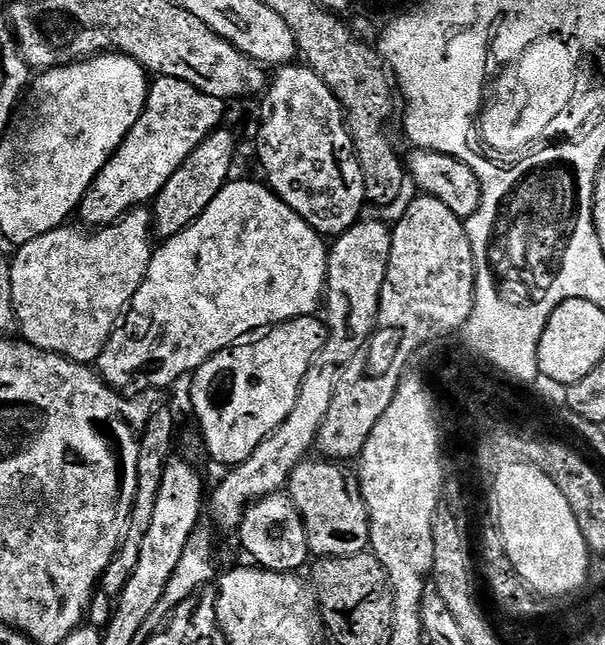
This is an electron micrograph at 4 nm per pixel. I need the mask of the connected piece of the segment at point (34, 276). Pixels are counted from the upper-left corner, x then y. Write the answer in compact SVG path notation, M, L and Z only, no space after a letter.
M141 206L132 209L116 223L105 224L95 230L79 232L68 227L50 230L50 234L42 234L42 238L34 238L15 249L16 257L8 272L8 280L12 283L10 299L18 332L19 328L21 332L19 335L27 343L43 352L65 356L76 364L92 366L99 361L106 342L112 337L113 328L125 315L138 286L142 286L146 278L154 251L154 216L147 207Z

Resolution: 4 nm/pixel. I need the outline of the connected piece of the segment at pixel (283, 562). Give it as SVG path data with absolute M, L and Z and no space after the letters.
M273 494L264 496L249 504L244 511L244 517L238 529L240 544L253 556L259 567L270 572L301 571L300 567L308 560L308 540L310 533L304 527L304 519L300 516L296 503L287 494Z

